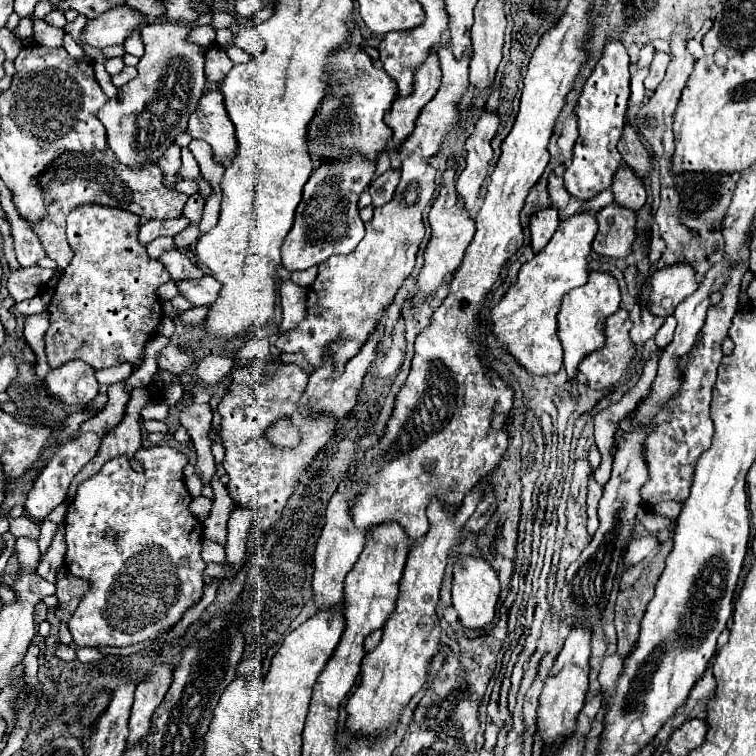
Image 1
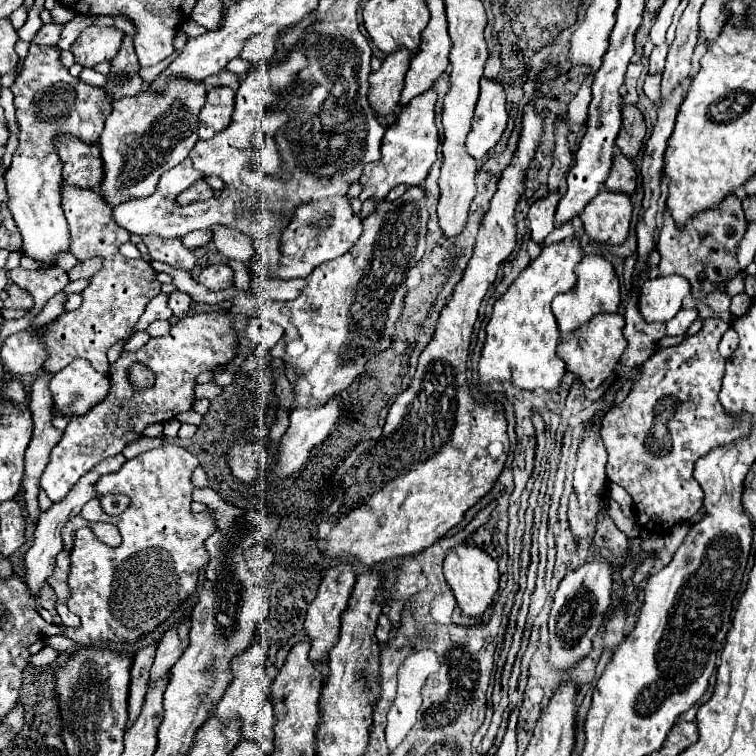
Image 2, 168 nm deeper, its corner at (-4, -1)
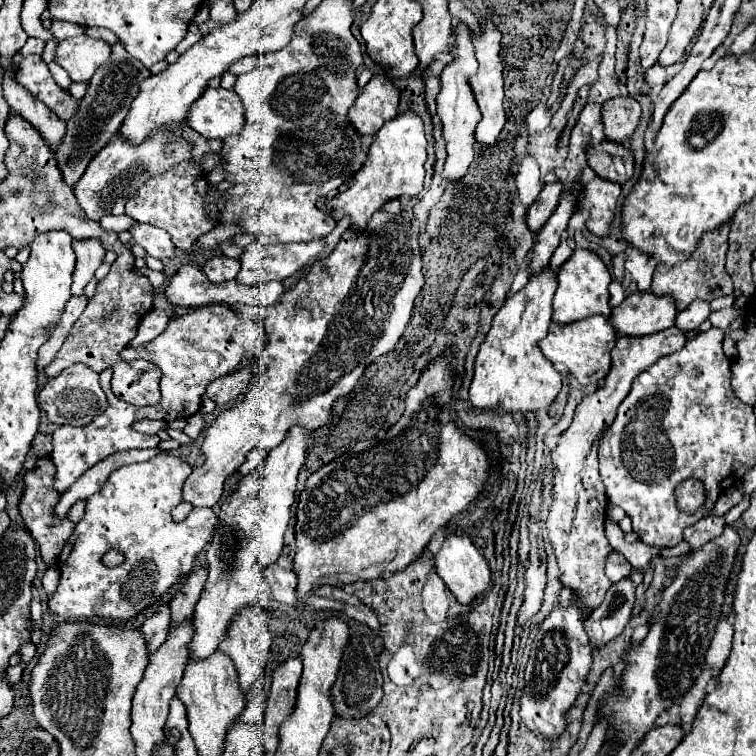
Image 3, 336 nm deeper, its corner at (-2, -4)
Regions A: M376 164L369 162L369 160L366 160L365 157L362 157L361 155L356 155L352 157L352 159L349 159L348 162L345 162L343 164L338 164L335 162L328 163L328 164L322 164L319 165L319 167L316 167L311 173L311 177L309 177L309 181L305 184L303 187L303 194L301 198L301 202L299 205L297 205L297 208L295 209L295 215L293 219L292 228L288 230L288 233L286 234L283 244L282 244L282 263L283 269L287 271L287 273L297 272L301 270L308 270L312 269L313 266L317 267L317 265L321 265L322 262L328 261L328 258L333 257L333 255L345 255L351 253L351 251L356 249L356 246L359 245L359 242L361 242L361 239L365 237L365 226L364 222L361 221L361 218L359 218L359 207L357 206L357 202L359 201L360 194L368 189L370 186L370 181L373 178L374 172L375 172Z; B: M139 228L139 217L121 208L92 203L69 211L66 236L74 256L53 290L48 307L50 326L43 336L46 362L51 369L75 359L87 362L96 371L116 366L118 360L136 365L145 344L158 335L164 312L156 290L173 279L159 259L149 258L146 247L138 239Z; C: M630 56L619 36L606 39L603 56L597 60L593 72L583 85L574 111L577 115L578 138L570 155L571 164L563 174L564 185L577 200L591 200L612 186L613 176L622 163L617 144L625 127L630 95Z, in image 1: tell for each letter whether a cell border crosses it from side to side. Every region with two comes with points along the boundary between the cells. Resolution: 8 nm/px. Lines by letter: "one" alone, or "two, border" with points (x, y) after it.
A: one
B: one
C: one

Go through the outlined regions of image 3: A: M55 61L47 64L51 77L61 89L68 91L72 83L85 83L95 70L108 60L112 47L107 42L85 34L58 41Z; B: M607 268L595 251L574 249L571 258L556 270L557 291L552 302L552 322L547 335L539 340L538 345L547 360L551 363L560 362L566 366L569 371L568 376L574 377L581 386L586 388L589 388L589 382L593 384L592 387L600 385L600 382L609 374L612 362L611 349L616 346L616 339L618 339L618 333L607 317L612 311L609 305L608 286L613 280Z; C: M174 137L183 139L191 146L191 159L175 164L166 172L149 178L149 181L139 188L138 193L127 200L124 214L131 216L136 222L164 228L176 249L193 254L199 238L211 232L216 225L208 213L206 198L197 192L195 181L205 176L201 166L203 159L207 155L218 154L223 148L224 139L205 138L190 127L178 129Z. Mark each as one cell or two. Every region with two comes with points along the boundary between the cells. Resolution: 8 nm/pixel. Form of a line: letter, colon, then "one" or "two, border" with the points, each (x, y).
A: two, border (54, 61), (66, 71), (68, 77), (73, 82)
B: two, border (606, 316), (604, 314), (591, 314), (565, 324), (552, 321)
C: one

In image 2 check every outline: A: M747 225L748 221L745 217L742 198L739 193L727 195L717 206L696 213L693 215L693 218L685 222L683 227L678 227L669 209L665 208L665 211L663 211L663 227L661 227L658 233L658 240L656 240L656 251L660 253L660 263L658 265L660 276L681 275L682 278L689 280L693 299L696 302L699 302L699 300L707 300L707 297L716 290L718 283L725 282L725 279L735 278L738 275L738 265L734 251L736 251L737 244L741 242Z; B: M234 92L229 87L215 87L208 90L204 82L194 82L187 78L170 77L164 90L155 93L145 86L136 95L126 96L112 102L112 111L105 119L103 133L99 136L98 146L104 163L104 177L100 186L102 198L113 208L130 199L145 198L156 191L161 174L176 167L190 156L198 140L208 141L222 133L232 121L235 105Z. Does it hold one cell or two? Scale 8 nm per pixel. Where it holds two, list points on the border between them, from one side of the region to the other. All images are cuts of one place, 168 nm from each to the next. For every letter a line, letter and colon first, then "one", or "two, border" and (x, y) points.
A: one
B: two, border (207, 89), (205, 100), (198, 115), (197, 135), (199, 139)

